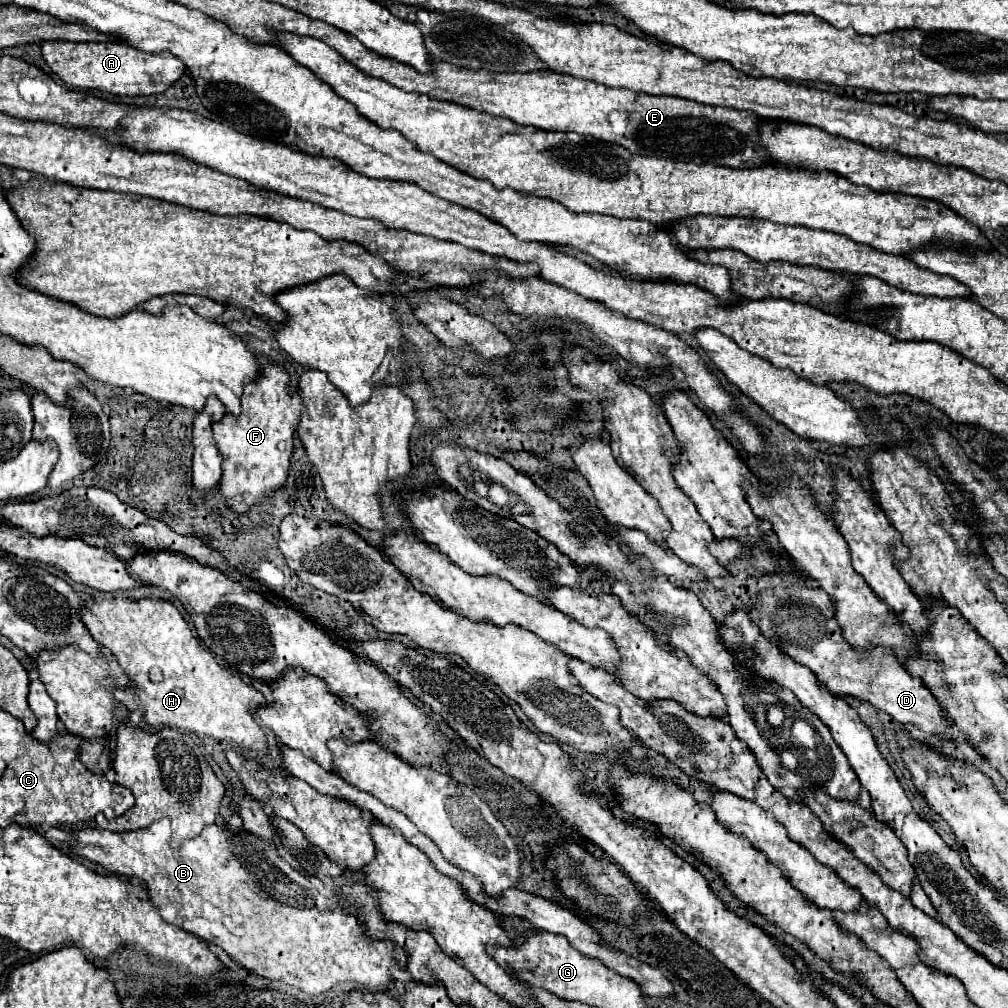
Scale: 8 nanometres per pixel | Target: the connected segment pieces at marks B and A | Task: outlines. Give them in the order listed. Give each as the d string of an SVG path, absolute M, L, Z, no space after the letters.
M162 818L158 822L154 822L152 826L144 828L144 830L134 830L134 832L108 832L108 830L98 830L98 828L88 828L88 830L70 830L70 836L74 838L74 842L70 844L70 850L78 856L84 856L88 858L90 862L96 862L100 866L104 866L106 870L110 872L116 872L120 876L134 876L138 880L142 880L148 888L148 896L150 900L154 902L154 906L160 910L162 918L166 922L172 922L174 926L180 926L182 930L188 930L196 936L200 936L202 940L210 942L210 944L216 944L220 946L232 960L236 960L238 964L242 964L244 968L268 978L268 980L274 980L274 982L282 982L284 986L290 986L294 990L300 990L308 996L318 996L326 990L330 990L334 984L340 984L340 982L354 982L356 986L362 986L362 988L388 988L388 982L390 982L390 970L392 968L400 968L404 970L406 968L406 954L404 950L400 950L398 946L392 946L392 942L388 940L372 940L372 938L366 938L364 936L364 930L360 928L356 916L348 910L344 910L340 904L336 904L334 900L326 898L324 894L320 894L318 890L314 890L314 886L310 884L310 880L300 874L298 870L294 870L280 854L278 854L278 848L272 846L272 842L264 842L262 838L256 838L254 834L248 834L248 830L238 830L238 832L232 832L230 826L218 826L218 824L208 824L204 826L204 830L188 840L188 842L182 842L180 850L172 850L170 848L170 820L168 818Z
M42 42L42 58L50 70L68 86L82 90L102 90L116 96L162 94L184 74L186 68L184 62L170 52L150 54L124 42Z

